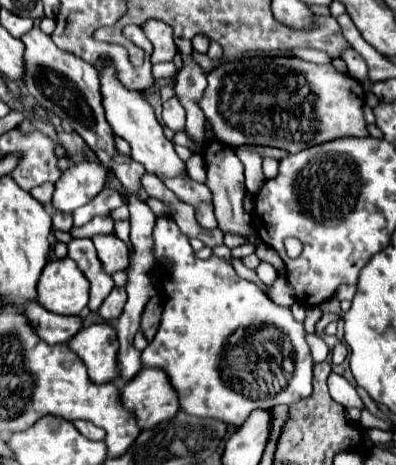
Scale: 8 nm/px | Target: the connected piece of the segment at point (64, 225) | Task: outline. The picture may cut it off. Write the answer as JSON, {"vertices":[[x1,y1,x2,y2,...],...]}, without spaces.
{"vertices":[[54,210,52,214,52,226,62,232,70,232,72,228,72,214,62,214,60,210]]}

